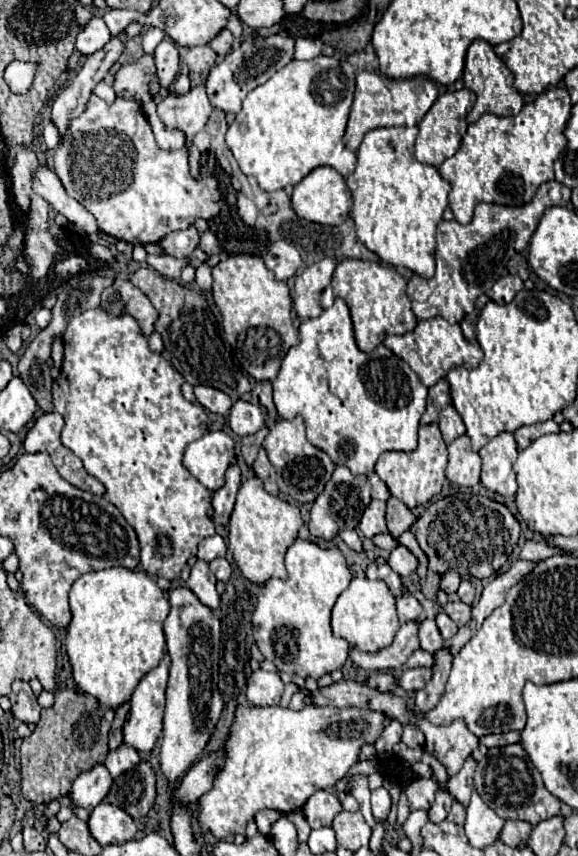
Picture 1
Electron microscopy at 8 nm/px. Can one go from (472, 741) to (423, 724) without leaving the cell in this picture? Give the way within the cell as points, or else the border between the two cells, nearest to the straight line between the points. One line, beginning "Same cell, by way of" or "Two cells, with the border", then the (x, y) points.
Same cell, by way of (469, 738), (442, 732)

